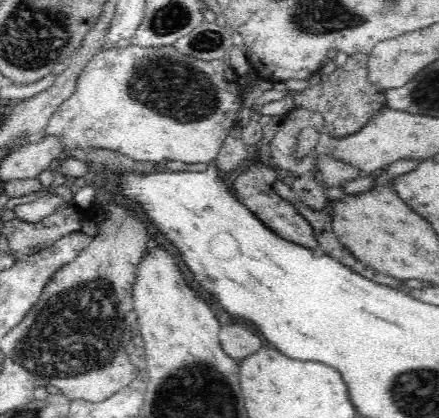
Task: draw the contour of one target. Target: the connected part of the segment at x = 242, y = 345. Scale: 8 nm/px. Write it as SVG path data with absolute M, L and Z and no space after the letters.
M245 324L223 326L219 334L224 352L237 360L242 360L262 348L262 340Z

